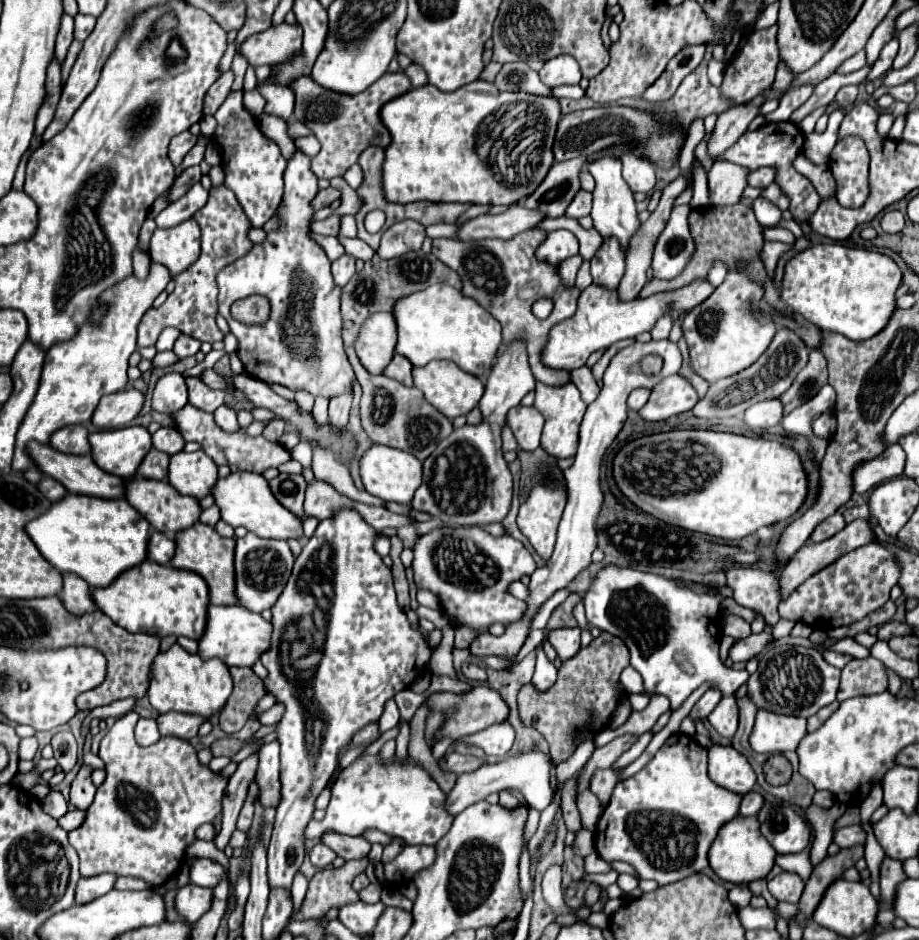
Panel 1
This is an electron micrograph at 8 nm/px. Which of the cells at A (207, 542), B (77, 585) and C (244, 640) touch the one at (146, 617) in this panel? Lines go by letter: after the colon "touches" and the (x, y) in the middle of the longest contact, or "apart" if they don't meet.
A: touches (197, 574)
B: touches (93, 599)
C: touches (205, 622)

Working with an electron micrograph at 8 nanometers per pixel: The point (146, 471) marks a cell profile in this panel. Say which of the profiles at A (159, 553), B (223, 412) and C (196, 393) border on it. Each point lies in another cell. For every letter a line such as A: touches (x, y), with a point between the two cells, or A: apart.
A: apart
B: apart
C: apart

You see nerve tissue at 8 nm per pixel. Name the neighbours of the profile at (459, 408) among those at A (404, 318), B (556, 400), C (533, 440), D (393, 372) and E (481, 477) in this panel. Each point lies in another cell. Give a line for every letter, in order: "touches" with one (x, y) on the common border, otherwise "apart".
A: touches (454, 363)
B: apart
C: apart
D: touches (411, 376)
E: touches (483, 391)

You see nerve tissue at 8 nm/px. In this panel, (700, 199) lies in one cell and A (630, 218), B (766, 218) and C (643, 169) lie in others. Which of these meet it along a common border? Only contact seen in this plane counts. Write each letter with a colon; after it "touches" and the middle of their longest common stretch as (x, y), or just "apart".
A: apart
B: apart
C: apart

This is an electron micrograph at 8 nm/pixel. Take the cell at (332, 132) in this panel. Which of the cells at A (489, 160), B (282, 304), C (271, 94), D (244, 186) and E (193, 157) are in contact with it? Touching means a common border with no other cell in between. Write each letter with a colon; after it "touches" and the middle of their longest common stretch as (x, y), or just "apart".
A: touches (381, 117)
B: touches (312, 170)
C: touches (294, 102)
D: apart
E: apart

